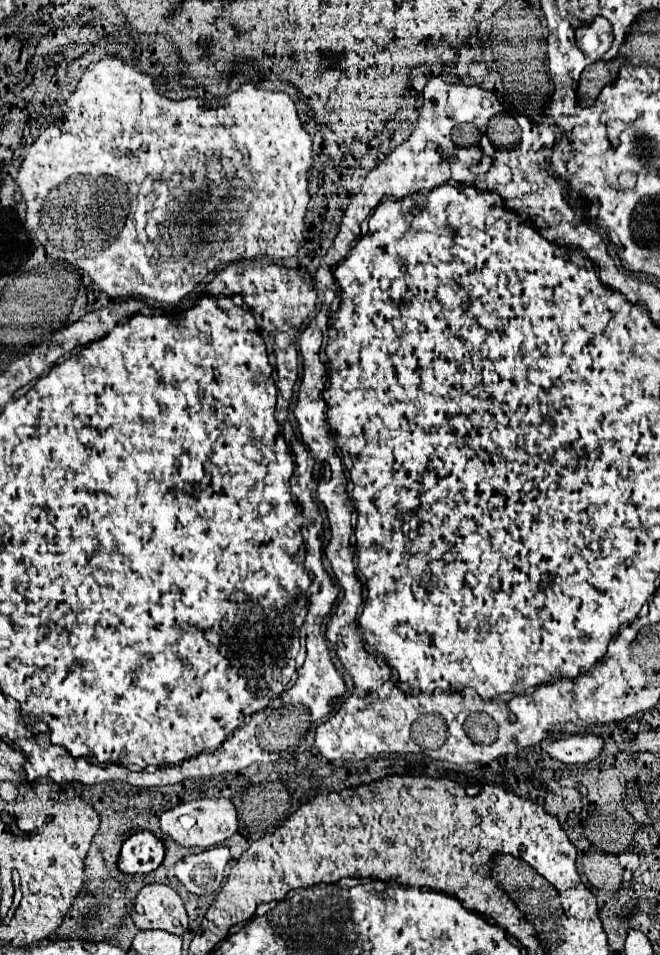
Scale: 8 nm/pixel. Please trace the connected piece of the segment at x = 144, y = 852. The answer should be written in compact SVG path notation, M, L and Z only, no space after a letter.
M150 831L134 833L122 847L118 867L124 873L150 873L164 861L166 845Z

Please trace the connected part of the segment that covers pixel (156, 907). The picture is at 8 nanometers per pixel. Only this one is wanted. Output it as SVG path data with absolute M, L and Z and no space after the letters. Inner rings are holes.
M146 885L136 897L132 919L138 929L162 929L182 935L188 925L180 895L168 885Z

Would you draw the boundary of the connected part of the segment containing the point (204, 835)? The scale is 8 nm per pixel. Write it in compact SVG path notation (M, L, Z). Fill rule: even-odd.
M196 799L196 801L190 801L190 803L182 803L170 811L166 811L162 817L160 817L160 827L164 833L170 833L178 845L184 845L184 847L212 847L212 845L218 845L222 843L224 839L228 839L230 835L234 835L240 827L238 823L238 813L236 813L236 807L230 799ZM182 815L192 815L196 817L196 825L190 829L190 831L182 831L182 827L178 825L178 817Z

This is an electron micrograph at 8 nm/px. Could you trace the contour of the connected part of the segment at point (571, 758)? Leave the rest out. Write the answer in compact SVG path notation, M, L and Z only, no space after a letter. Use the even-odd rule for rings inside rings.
M568 735L552 741L546 753L566 765L586 765L594 761L604 749L604 739L600 735Z

